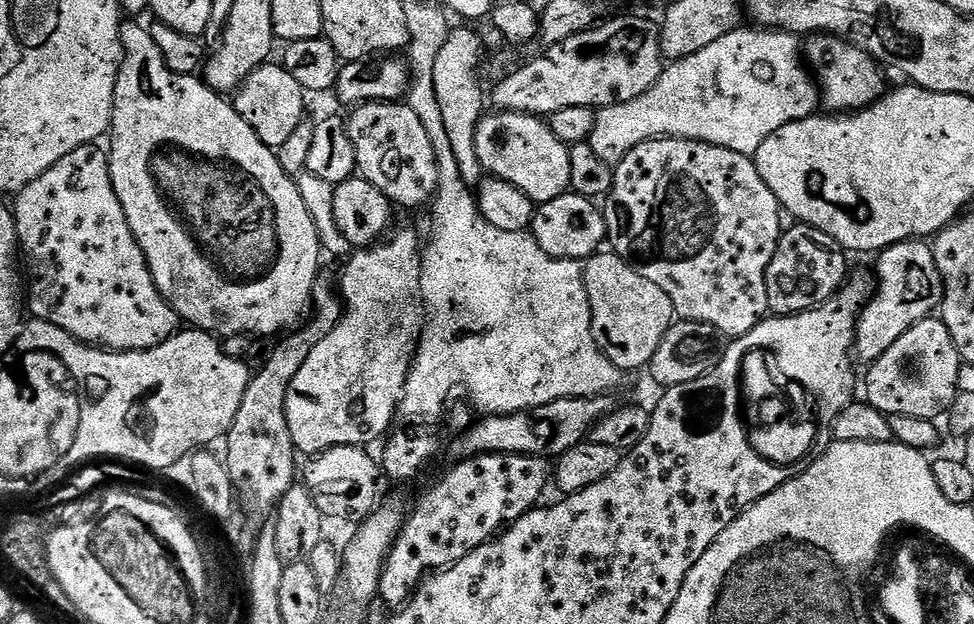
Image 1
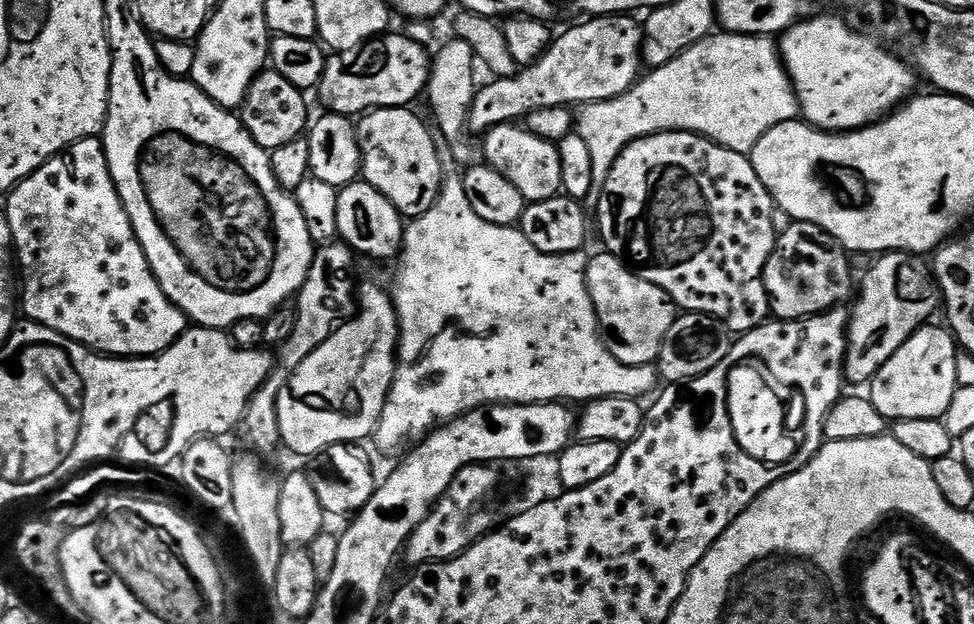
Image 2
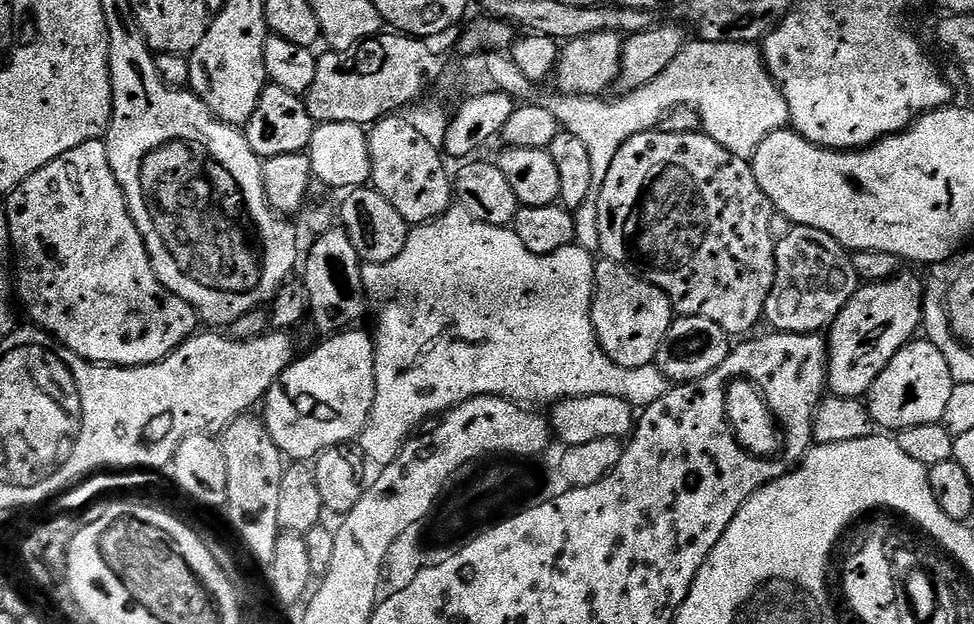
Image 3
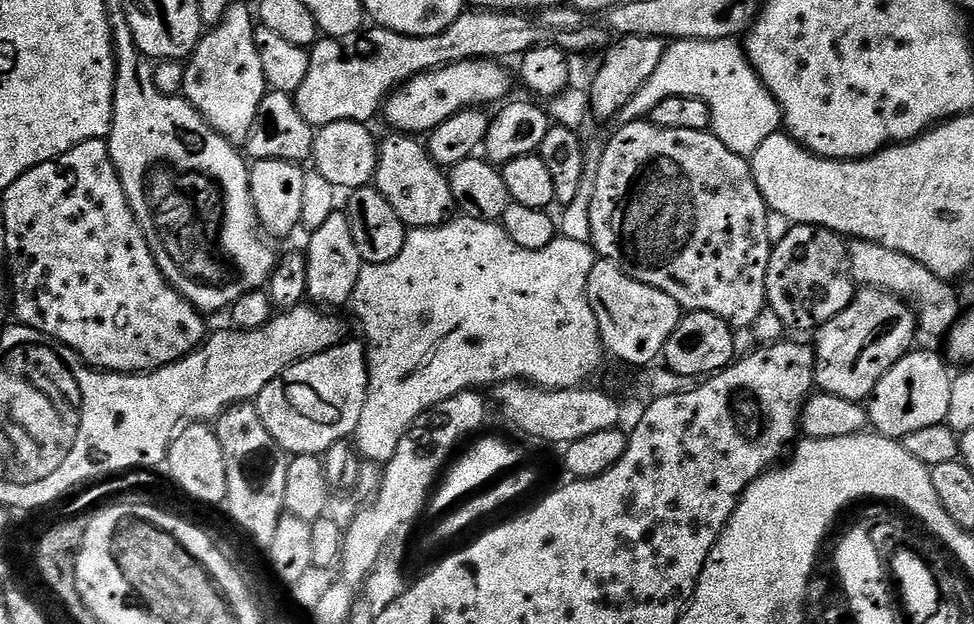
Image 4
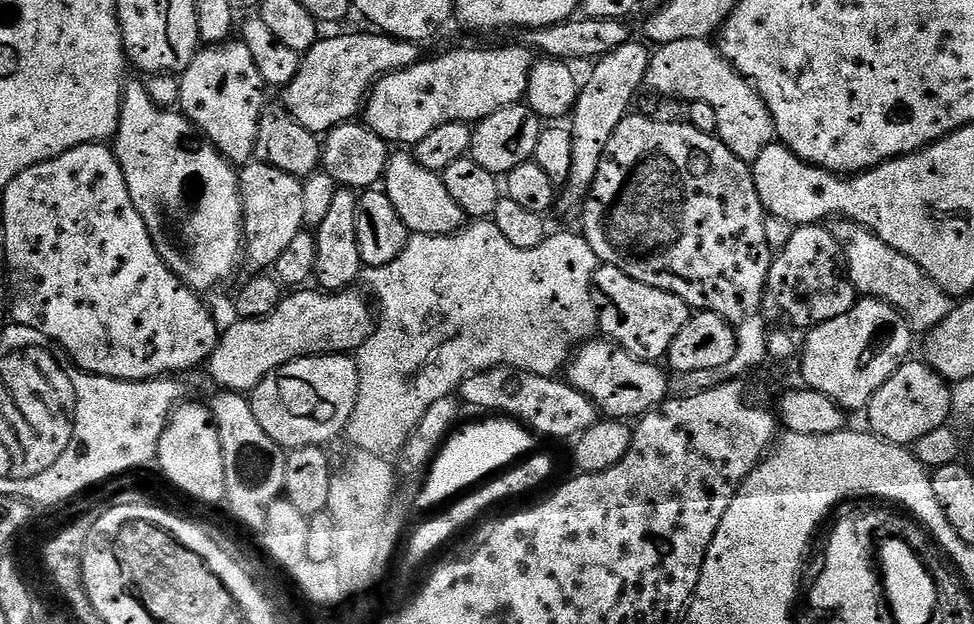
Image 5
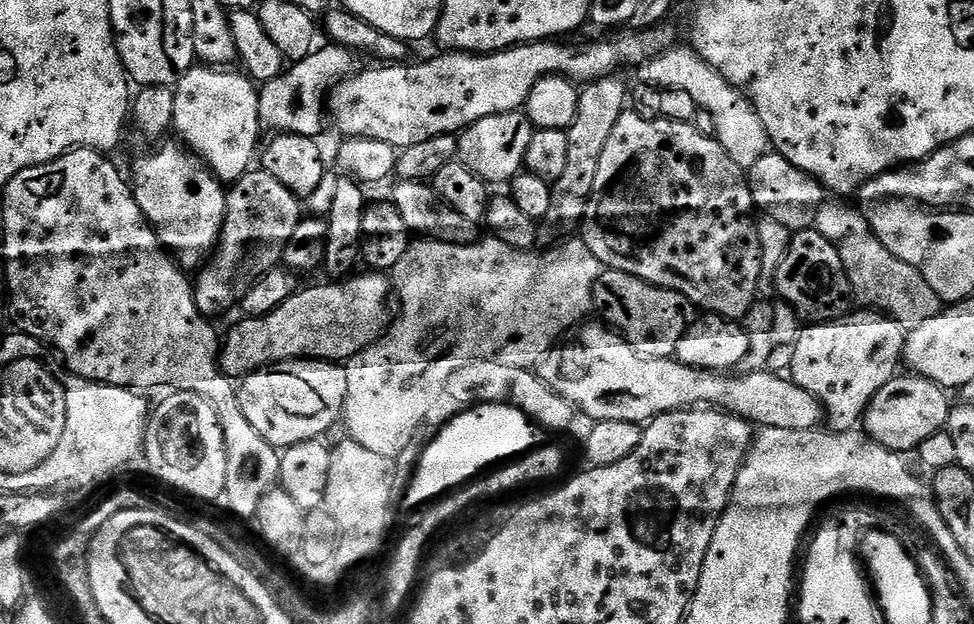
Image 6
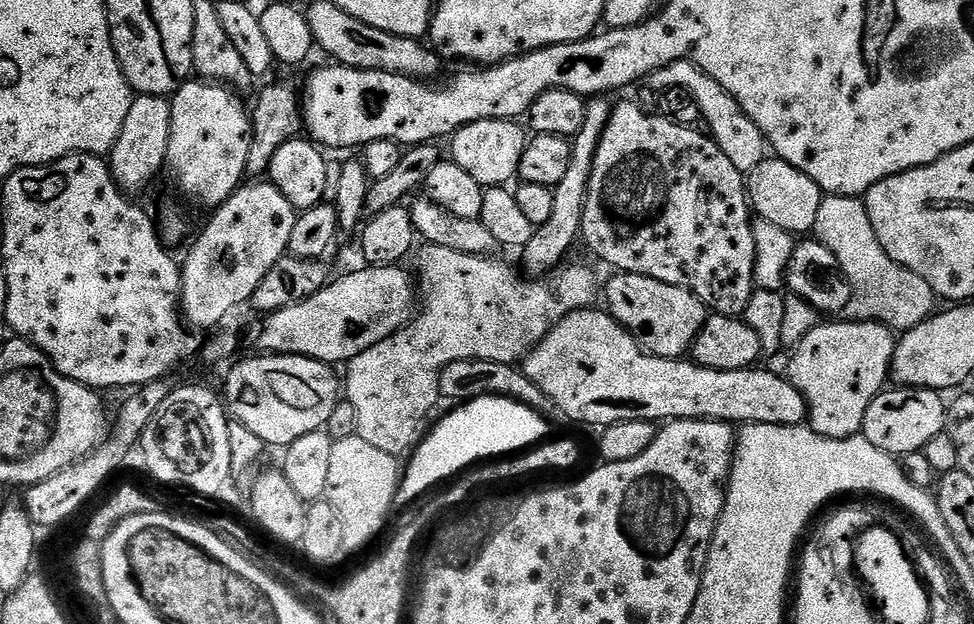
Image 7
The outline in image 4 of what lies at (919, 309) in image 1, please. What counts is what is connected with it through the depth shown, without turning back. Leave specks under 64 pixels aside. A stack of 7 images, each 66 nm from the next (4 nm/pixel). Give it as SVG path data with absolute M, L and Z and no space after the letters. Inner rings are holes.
M861 287L850 306L815 333L815 387L838 398L867 401L890 366L897 364L913 347L915 336L918 336L916 317L900 297L881 288Z

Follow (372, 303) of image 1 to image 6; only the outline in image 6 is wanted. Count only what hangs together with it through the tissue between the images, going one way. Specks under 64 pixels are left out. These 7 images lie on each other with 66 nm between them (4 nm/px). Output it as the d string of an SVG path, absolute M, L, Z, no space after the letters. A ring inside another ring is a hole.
M284 360L280 364L270 364L267 368L259 368L243 377L238 384L238 395L242 414L266 438L266 442L273 444L278 450L294 446L298 442L319 440L331 430L341 419L346 402L346 374L339 363L327 360Z

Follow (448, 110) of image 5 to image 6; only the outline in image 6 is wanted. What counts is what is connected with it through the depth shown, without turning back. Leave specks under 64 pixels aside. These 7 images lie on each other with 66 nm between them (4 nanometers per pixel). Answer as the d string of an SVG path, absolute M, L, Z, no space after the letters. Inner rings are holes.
M657 26L657 27L652 27L649 28L647 31L637 31L635 34L628 34L628 37L625 38L625 40L596 40L593 42L593 44L564 44L568 42L561 42L559 39L553 38L551 40L538 40L530 44L518 44L516 45L515 48L507 48L506 50L502 50L501 52L485 52L483 54L473 54L471 52L458 52L455 50L448 50L445 51L443 54L444 56L440 56L437 58L437 60L428 60L425 62L425 64L408 64L409 62L392 62L389 63L387 66L376 66L380 68L368 68L363 72L363 70L357 71L355 74L351 75L348 77L347 80L341 80L339 84L336 85L335 88L332 89L330 93L330 112L332 115L332 112L334 115L336 115L336 124L338 127L341 128L342 131L344 131L343 135L345 137L349 136L369 136L370 138L374 138L375 140L381 140L382 142L390 142L393 146L396 147L398 150L403 150L406 148L409 148L410 146L415 146L418 142L426 142L430 138L438 138L439 136L451 136L453 134L459 134L464 131L464 129L468 128L473 124L474 122L478 122L482 118L490 118L494 114L506 114L507 112L518 112L521 111L527 105L528 99L530 98L530 90L534 90L534 86L536 83L541 80L543 76L566 76L568 77L569 80L573 82L591 82L593 80L600 80L604 76L610 76L616 73L619 73L621 70L620 64L624 64L627 62L627 60L640 60L639 62L647 62L651 60L653 57L657 55L661 50L669 49L673 47L674 40L672 40L672 32L670 29L666 28L667 26Z

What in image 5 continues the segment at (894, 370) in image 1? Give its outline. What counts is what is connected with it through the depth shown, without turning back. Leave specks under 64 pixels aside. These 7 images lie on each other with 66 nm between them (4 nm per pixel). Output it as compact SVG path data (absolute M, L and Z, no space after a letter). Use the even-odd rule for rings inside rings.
M926 362L912 363L904 363L874 394L866 409L867 427L889 444L915 445L922 434L945 427L949 423L948 418L953 415L949 381L943 380Z

